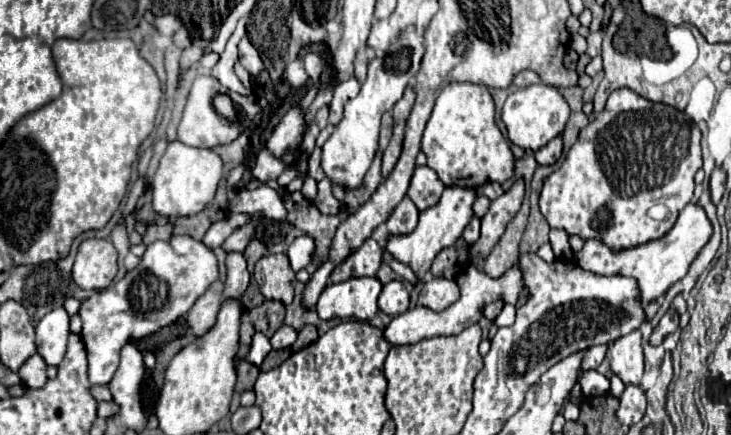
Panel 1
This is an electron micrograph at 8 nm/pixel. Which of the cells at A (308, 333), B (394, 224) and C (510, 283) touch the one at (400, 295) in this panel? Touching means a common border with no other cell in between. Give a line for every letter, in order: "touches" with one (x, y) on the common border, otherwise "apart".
A: apart
B: apart
C: touches (400, 313)

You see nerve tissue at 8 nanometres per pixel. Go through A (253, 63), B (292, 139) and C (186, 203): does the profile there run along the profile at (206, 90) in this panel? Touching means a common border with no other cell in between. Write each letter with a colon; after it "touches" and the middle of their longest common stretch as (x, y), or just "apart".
A: apart
B: apart
C: touches (193, 145)

